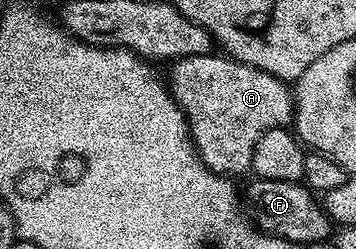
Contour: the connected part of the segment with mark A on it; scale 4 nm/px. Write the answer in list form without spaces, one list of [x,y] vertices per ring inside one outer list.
[[[203,53],[197,57],[184,57],[181,61],[175,62],[171,66],[172,78],[167,78],[166,84],[172,90],[172,97],[180,104],[180,109],[184,112],[184,118],[188,121],[188,133],[192,137],[193,143],[196,144],[196,154],[202,159],[202,163],[210,171],[219,173],[221,175],[233,175],[232,173],[248,173],[252,168],[252,156],[254,155],[254,147],[258,143],[258,139],[266,131],[271,129],[283,129],[291,126],[294,121],[294,93],[290,88],[289,82],[280,81],[274,75],[270,75],[266,71],[258,71],[254,67],[250,67],[241,61],[233,61],[227,55],[219,55],[216,57],[212,53]]]

